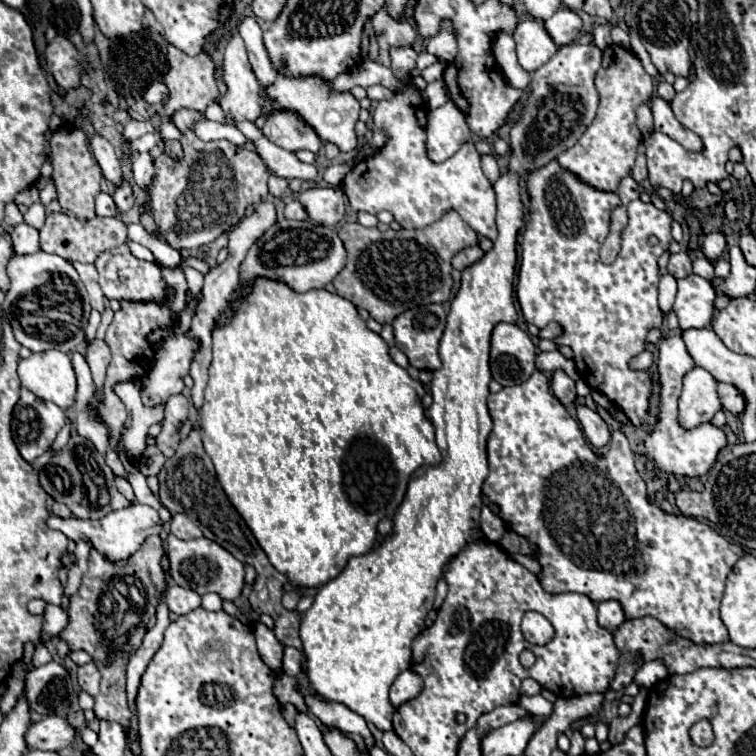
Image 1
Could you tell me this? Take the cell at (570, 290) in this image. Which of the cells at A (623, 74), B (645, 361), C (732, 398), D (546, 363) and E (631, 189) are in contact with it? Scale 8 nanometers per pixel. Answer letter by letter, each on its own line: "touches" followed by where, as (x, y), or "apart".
A: touches (581, 180)
B: touches (636, 356)
C: apart
D: touches (576, 368)
E: touches (619, 196)

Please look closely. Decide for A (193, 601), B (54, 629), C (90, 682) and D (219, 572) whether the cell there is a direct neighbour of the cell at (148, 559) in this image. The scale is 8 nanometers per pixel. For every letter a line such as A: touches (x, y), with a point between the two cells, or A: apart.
A: touches (167, 589)
B: touches (67, 624)
C: touches (100, 677)
D: touches (164, 547)

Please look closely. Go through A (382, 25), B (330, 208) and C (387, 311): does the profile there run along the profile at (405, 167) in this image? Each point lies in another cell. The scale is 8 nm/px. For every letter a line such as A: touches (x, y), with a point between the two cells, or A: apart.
A: touches (397, 47)
B: touches (345, 196)
C: touches (439, 219)

